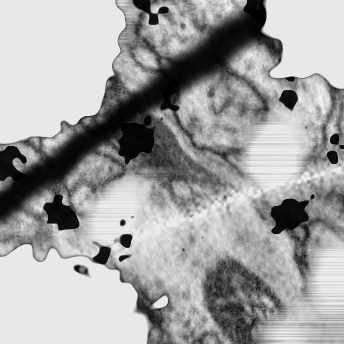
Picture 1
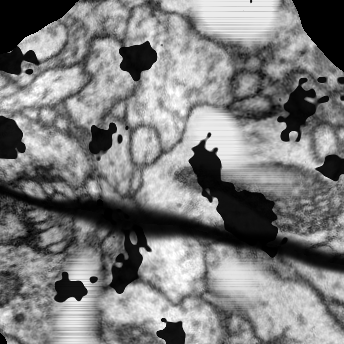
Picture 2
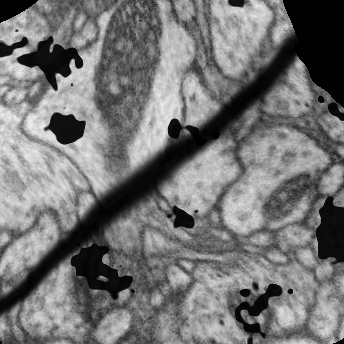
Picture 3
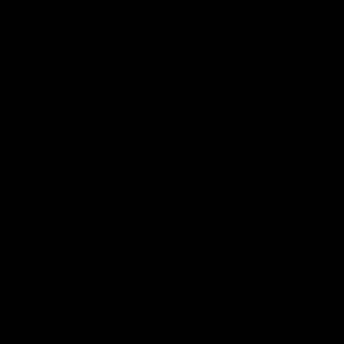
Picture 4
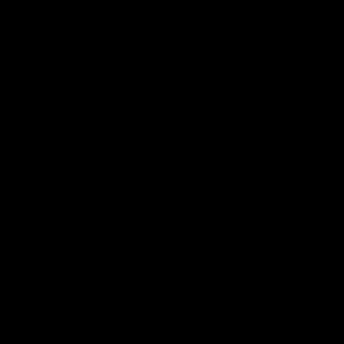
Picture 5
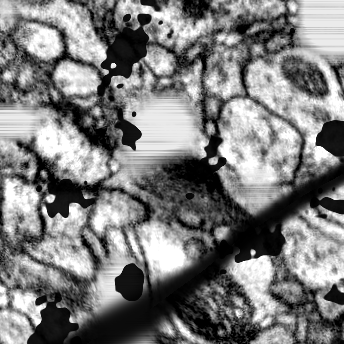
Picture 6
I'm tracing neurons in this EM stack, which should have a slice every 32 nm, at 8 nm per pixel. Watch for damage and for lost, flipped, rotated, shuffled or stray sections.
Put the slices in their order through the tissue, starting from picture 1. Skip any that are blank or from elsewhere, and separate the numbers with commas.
1, 6, 3, 2

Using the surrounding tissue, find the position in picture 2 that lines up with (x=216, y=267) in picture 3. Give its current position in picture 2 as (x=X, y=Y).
(x=52, y=269)

